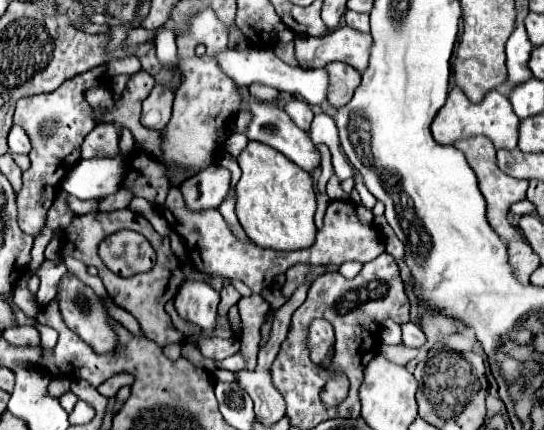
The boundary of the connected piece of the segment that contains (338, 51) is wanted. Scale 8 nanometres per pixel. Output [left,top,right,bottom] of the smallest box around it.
[294,26,372,72]

